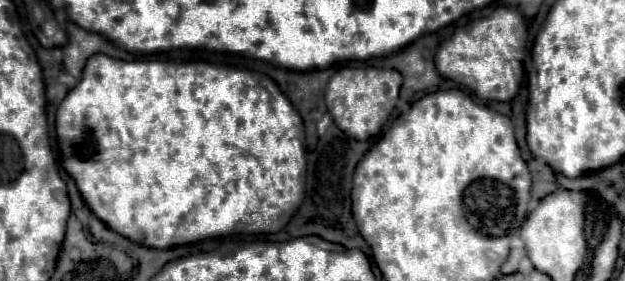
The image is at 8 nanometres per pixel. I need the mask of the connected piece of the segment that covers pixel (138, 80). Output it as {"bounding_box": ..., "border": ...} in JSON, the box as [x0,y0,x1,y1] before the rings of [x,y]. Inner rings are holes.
{"bounding_box":[56,55,306,249],"border":[[[92,55],[84,67],[84,75],[80,79],[80,83],[66,95],[66,99],[60,103],[58,111],[56,111],[56,135],[58,135],[58,145],[60,145],[60,155],[62,155],[62,165],[64,169],[74,177],[76,181],[76,187],[78,191],[82,193],[86,205],[90,207],[90,211],[102,219],[112,231],[136,241],[136,243],[142,243],[144,247],[154,247],[154,249],[168,249],[168,247],[174,247],[174,245],[184,245],[184,243],[196,243],[196,241],[202,241],[202,239],[212,239],[212,237],[220,237],[220,235],[230,235],[230,233],[278,233],[280,229],[286,227],[286,223],[290,221],[290,217],[296,213],[296,209],[300,207],[302,199],[304,199],[303,188],[303,173],[306,169],[306,149],[302,145],[304,141],[304,123],[302,123],[302,117],[294,113],[292,105],[290,105],[289,99],[278,89],[275,82],[267,76],[267,89],[262,85],[260,81],[260,75],[254,73],[254,71],[248,71],[246,69],[234,69],[234,67],[226,67],[226,65],[214,65],[214,63],[204,61],[194,62],[182,62],[182,63],[170,63],[170,61],[120,61],[120,59],[112,59],[108,55]]]}

